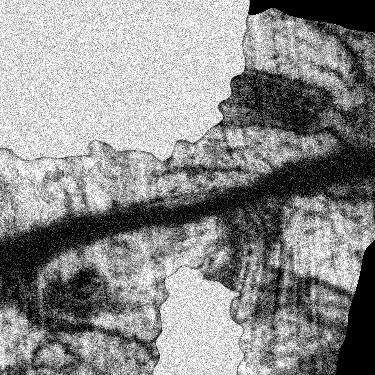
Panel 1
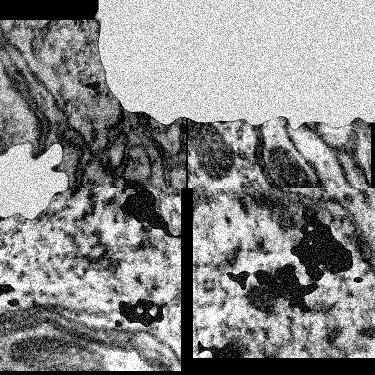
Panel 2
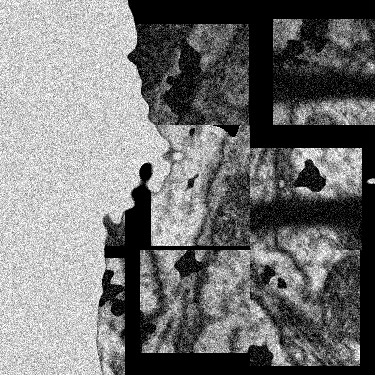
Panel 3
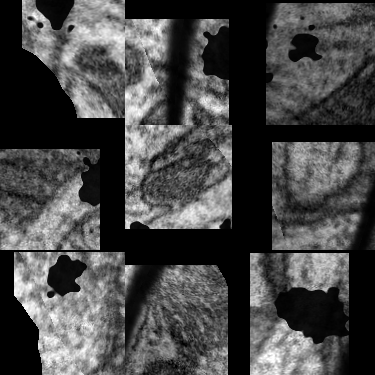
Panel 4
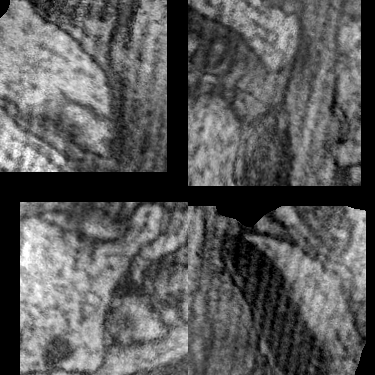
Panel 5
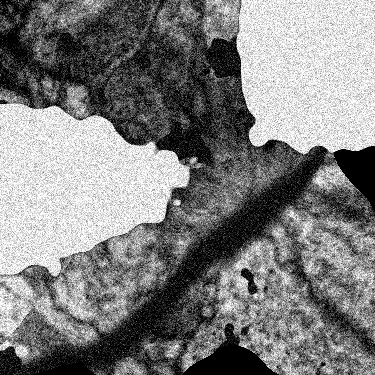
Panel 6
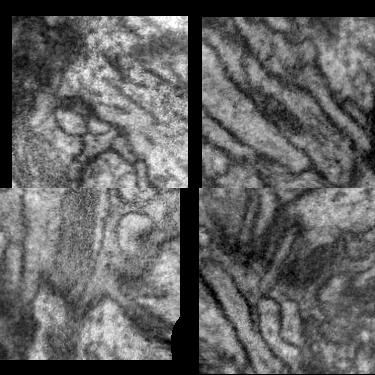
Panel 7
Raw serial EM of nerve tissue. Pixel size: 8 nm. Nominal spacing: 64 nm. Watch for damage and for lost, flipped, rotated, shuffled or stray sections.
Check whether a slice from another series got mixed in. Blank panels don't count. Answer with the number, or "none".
2

